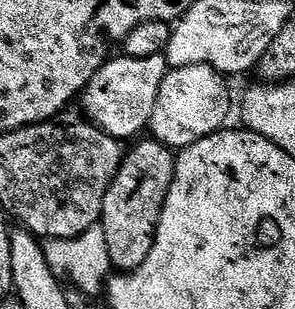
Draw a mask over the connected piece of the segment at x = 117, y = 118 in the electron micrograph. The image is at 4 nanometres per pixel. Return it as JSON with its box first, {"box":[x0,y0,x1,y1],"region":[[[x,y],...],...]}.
{"box":[80,52,166,139],"region":[[[152,52],[140,57],[110,57],[109,61],[99,68],[99,72],[95,72],[95,76],[80,95],[80,105],[89,121],[113,138],[136,139],[136,134],[148,127],[151,112],[155,108],[155,96],[159,96],[159,88],[166,76],[164,53]]]}

